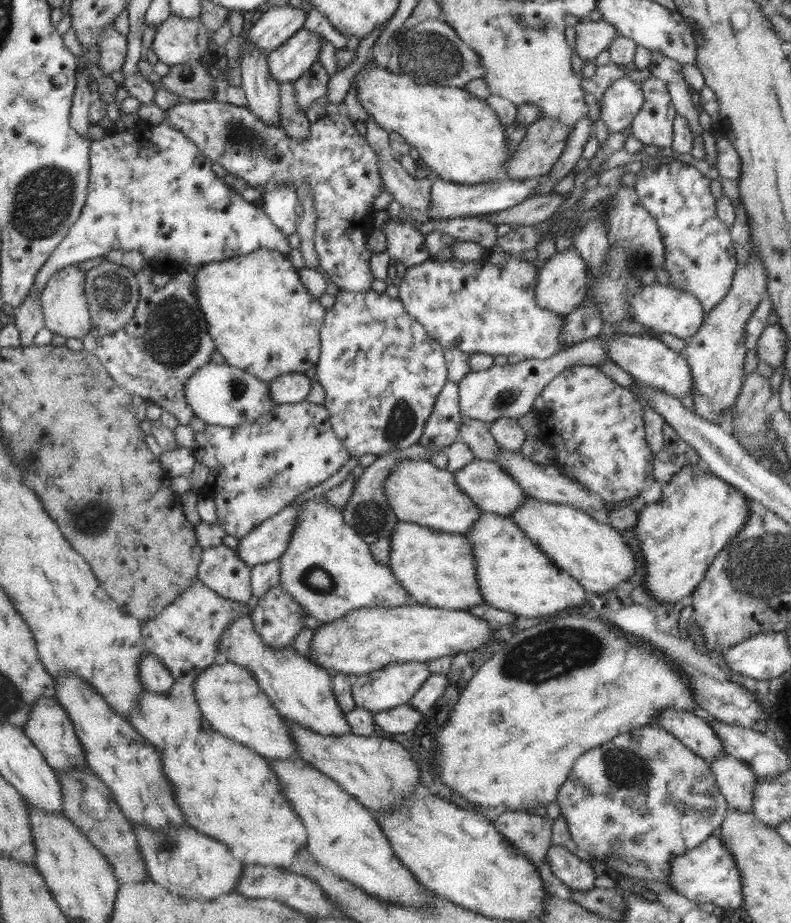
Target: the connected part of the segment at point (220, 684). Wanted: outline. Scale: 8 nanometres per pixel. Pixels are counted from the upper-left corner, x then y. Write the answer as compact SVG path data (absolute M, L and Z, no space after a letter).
M220 660L207 666L194 679L194 694L201 715L216 732L250 747L266 759L300 759L284 717L260 690L257 680L245 667Z

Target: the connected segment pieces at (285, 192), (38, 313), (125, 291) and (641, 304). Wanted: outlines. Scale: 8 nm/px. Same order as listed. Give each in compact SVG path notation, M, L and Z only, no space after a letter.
M276 185L266 189L259 202L261 209L268 215L268 218L284 233L291 235L297 229L300 217L296 213L297 194L292 185Z
M29 295L15 310L14 326L18 329L21 346L33 344L34 336L45 327L41 295Z
M103 261L86 272L84 286L91 320L90 334L94 338L116 332L131 321L139 303L139 284L128 265Z
M660 283L647 285L641 289L627 302L633 320L651 330L674 334L678 338L683 338L687 343L699 331L700 325L706 317L706 312L694 295L670 285L660 285Z

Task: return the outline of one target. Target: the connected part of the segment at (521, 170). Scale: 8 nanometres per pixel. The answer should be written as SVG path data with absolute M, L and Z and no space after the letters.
M541 115L526 128L524 138L505 167L505 176L512 180L531 180L548 174L563 155L568 130L557 118Z

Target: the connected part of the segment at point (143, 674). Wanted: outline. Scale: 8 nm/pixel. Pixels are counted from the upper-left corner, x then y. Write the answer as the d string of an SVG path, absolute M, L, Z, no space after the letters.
M149 652L141 654L139 677L145 690L156 694L166 694L174 682L170 671L166 670L158 657Z

